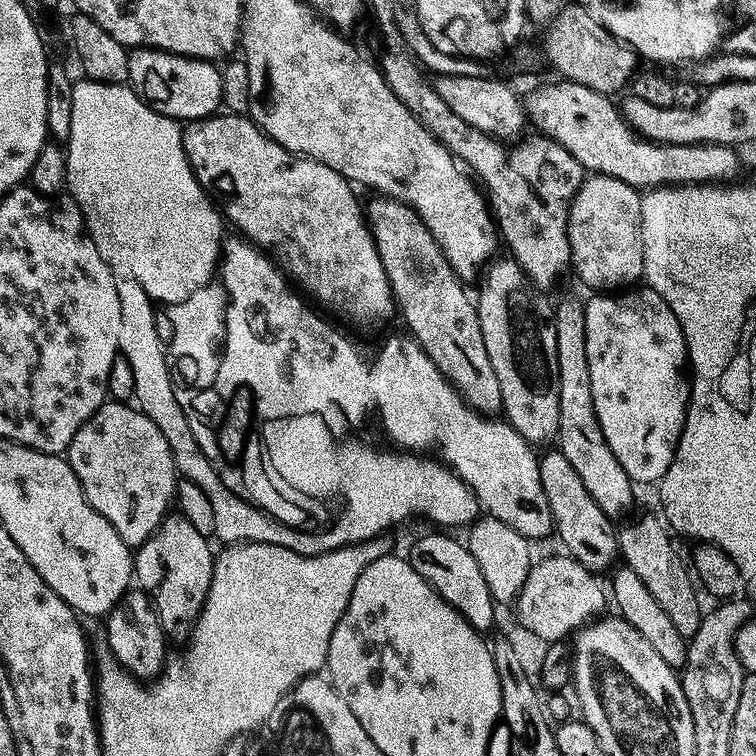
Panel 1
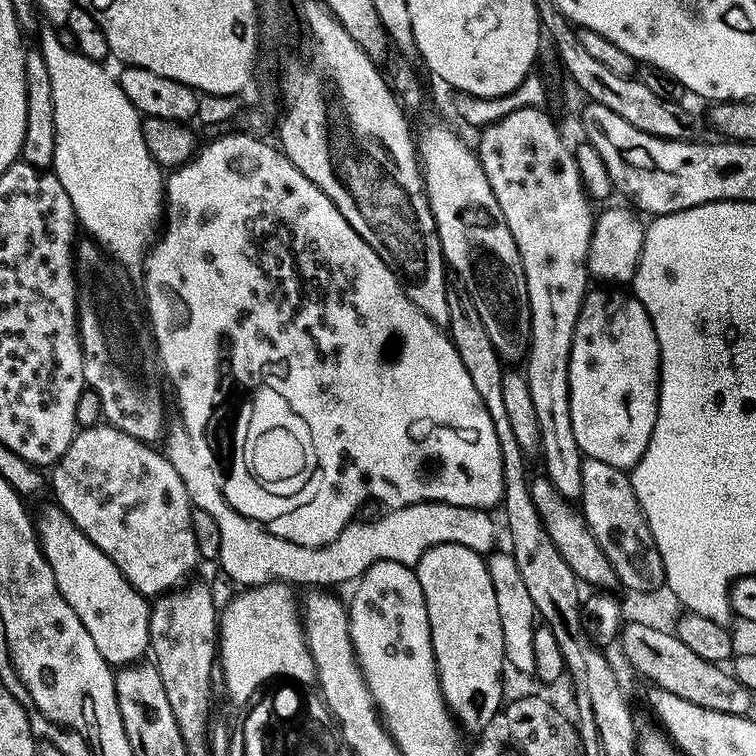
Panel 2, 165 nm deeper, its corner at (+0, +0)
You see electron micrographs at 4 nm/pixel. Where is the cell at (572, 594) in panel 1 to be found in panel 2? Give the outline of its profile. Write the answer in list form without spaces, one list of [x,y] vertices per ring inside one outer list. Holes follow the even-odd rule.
[[[625,623],[618,640],[620,644],[624,643],[624,656],[632,663],[633,670],[641,672],[649,680],[649,685],[675,694],[677,698],[686,698],[686,702],[694,702],[694,706],[702,706],[702,710],[714,710],[718,714],[731,716],[748,716],[751,713],[753,692],[742,686],[742,682],[738,682],[727,667],[706,662],[706,658],[698,658],[698,654],[689,650],[675,634],[652,630],[646,625]]]

